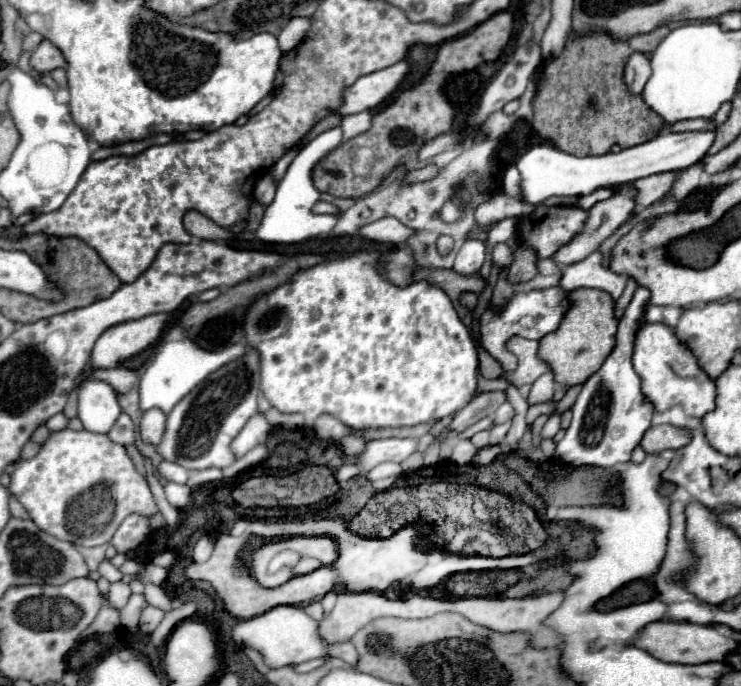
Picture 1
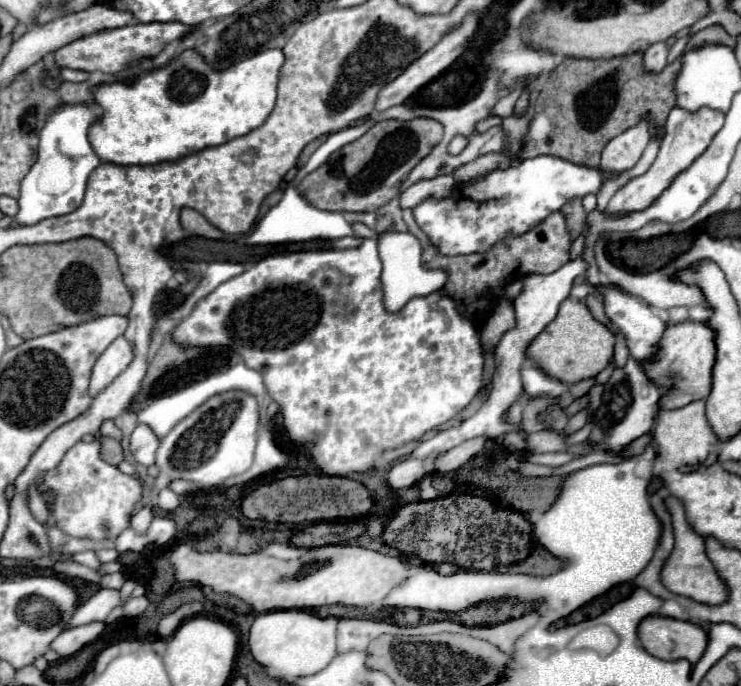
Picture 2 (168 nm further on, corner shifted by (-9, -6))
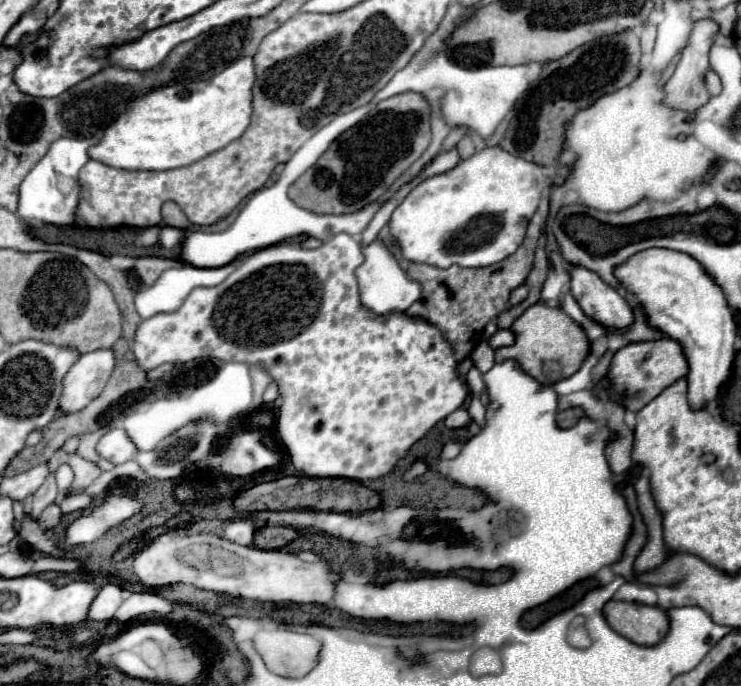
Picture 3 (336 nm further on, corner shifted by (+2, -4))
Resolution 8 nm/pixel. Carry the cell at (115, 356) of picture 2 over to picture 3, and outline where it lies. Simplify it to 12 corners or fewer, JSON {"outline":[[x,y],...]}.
{"outline":[[112,349],[84,353],[64,377],[62,413],[100,395],[116,365]]}

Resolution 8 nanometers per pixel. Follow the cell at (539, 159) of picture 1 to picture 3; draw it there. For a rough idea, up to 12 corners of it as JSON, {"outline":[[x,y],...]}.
{"outline":[[486,147],[390,217],[402,255],[494,265],[550,179]]}

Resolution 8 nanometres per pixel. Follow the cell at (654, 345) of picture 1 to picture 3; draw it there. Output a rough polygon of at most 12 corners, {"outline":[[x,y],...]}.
{"outline":[[584,267],[572,271],[570,293],[588,317],[628,329],[626,297]]}

